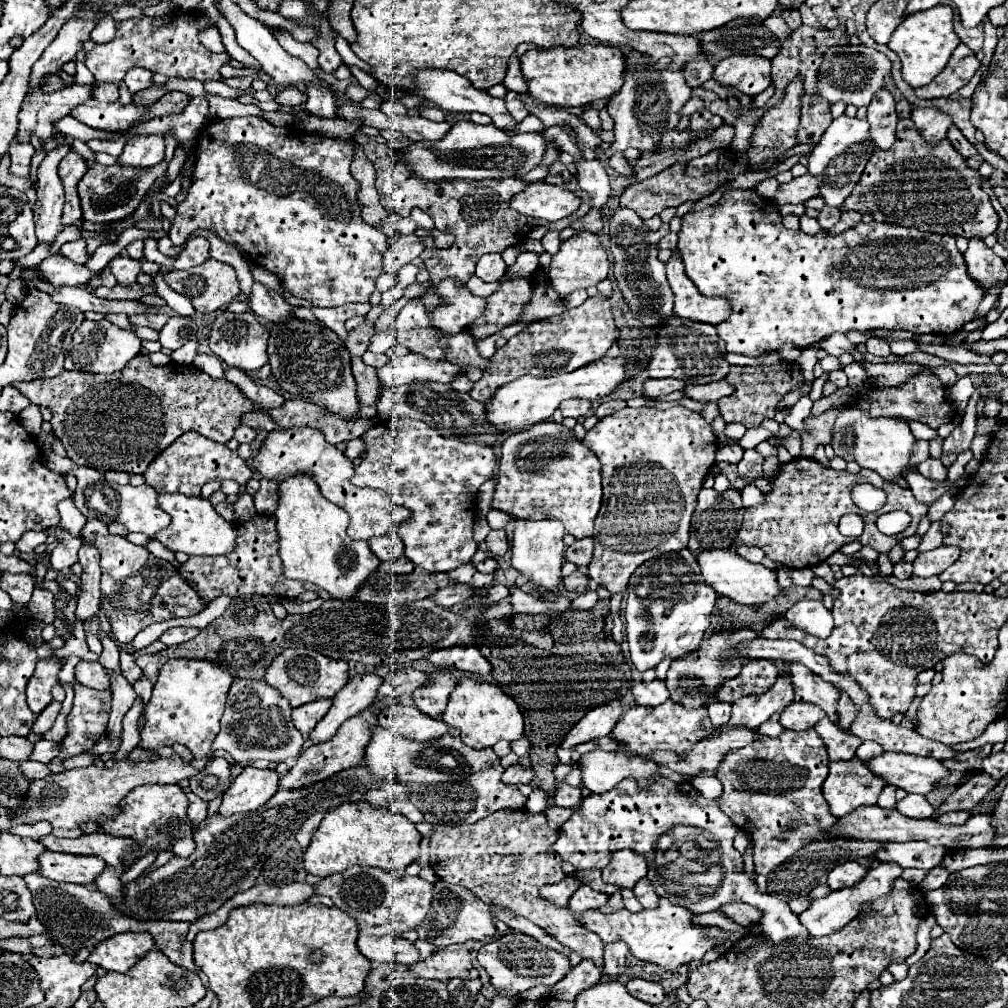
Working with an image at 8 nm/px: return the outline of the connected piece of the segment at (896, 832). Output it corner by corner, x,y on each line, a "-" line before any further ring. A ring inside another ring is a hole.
877,804
857,808
849,816
839,818
839,824
833,828
835,836
843,838
859,838
859,840
893,840
893,842
907,842
907,840
921,840
931,846
947,846
947,848
987,848
995,842
997,830
991,824
991,814
975,814
965,824
959,826
943,826
933,818
907,818
897,810
887,810

